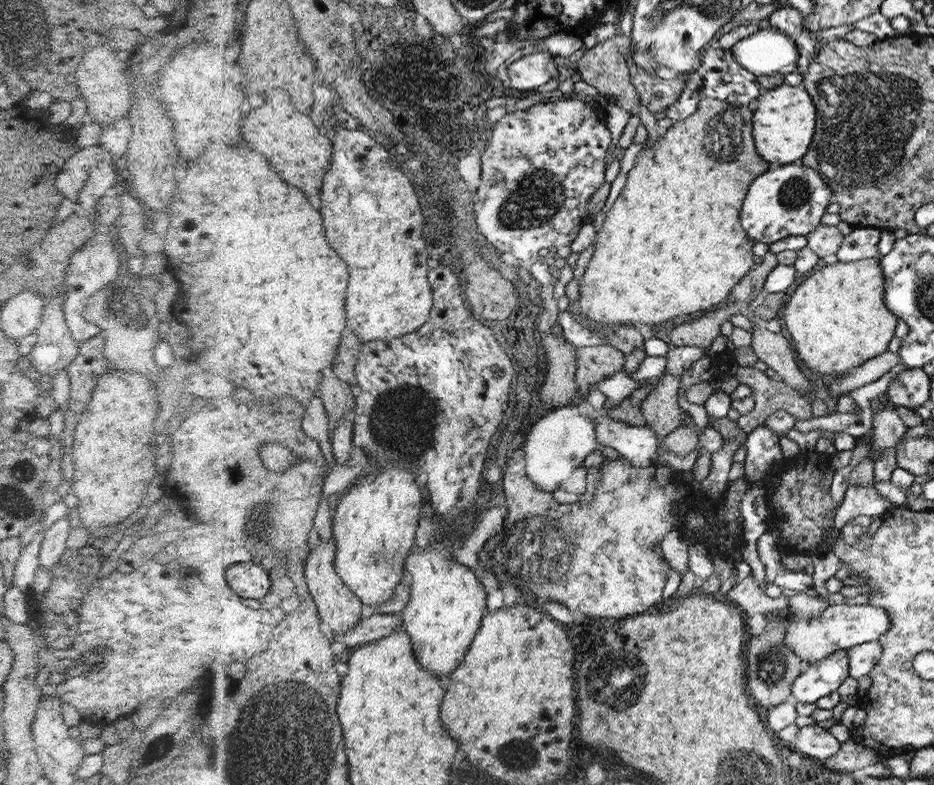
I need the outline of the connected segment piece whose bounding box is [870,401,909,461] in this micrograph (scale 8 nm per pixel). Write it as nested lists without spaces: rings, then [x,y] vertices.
[[[891,401],[886,402],[882,412],[872,415],[872,436],[876,451],[870,458],[876,461],[886,448],[895,447],[907,434],[908,428],[896,413],[895,405]]]

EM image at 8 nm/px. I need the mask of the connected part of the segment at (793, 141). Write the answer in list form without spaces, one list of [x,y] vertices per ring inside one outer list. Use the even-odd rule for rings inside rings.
[[[782,84],[779,88],[761,94],[753,106],[754,138],[758,152],[769,164],[781,165],[800,162],[814,143],[819,109],[811,94],[798,86]]]

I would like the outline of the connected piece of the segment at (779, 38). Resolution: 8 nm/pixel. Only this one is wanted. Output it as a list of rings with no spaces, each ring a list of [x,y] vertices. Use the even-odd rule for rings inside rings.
[[[768,27],[730,48],[740,67],[760,76],[797,73],[798,48],[790,36]]]

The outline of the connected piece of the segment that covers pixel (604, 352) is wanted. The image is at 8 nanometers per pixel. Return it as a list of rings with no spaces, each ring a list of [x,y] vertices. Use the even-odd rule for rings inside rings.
[[[606,345],[576,348],[576,383],[579,388],[596,386],[612,374],[624,369],[626,353]]]

